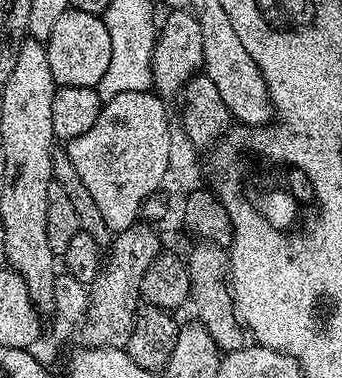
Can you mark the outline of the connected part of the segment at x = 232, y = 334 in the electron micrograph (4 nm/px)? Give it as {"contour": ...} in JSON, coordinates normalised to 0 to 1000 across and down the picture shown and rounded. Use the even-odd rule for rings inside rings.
{"contour":[[[570,646],[570,659],[541,683],[541,696],[558,733],[553,794],[579,825],[576,857],[596,862],[608,886],[632,907],[652,937],[702,929],[713,918],[746,910],[731,870],[696,841],[684,817],[684,786],[673,775],[673,685],[664,661],[646,648]]]}

